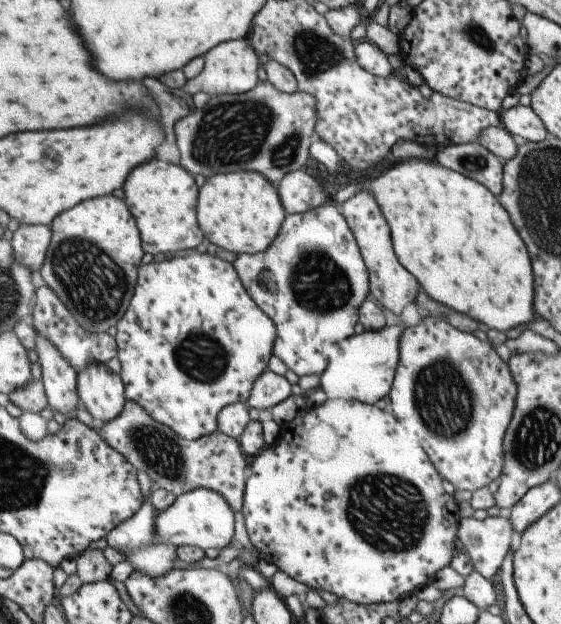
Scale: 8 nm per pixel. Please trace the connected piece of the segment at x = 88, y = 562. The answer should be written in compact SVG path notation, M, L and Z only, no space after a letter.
M87 547L76 558L76 573L81 584L107 581L112 565L107 562L101 549Z

